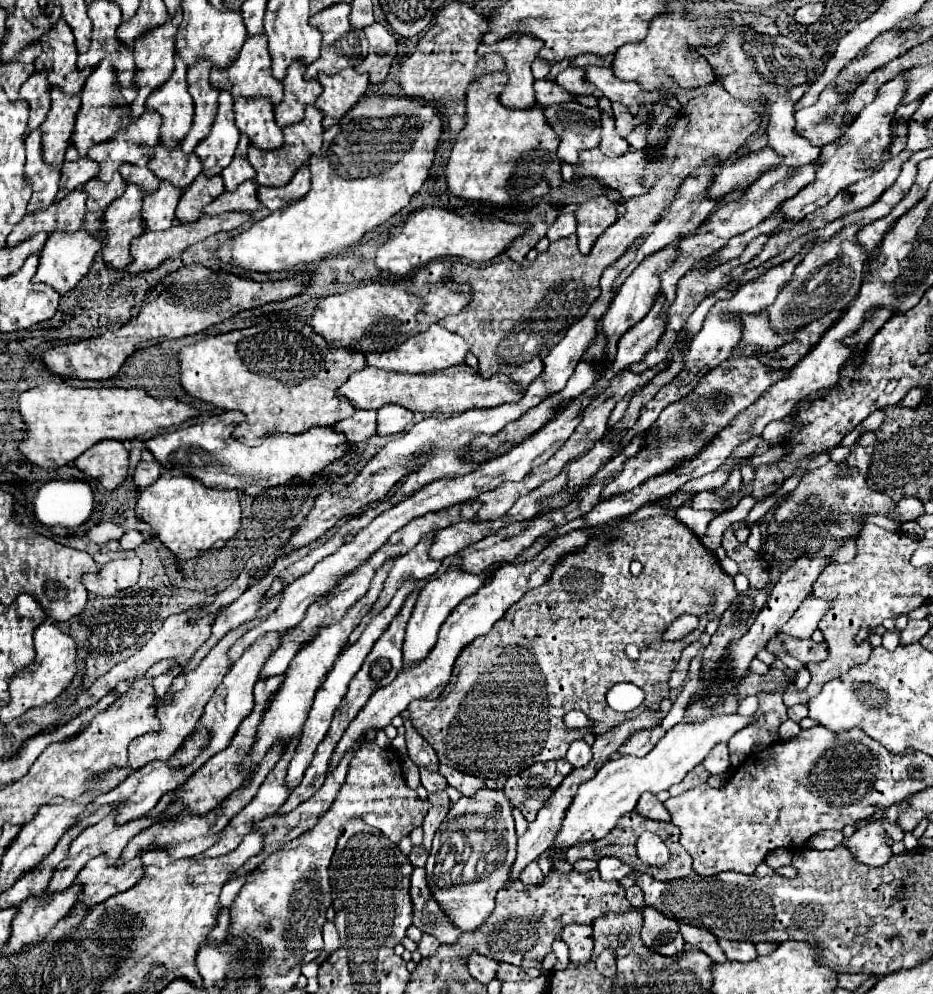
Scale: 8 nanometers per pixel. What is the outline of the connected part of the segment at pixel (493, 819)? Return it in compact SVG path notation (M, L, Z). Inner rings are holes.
M484 786L484 788L478 788L474 796L462 796L456 804L452 804L448 816L436 830L428 864L426 864L428 886L436 902L440 904L440 908L444 908L444 912L452 918L452 922L458 928L462 928L464 932L478 930L486 922L486 918L492 914L494 896L508 882L508 874L514 858L516 858L516 830L514 830L514 818L512 818L512 804L502 790L492 790ZM468 814L482 816L484 820L462 820ZM442 846L448 846L448 852L442 852ZM461 878L480 878L480 880L461 883Z

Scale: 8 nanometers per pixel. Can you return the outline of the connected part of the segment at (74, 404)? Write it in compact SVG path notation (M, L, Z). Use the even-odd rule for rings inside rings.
M48 382L26 390L18 398L18 410L26 424L18 450L42 468L60 468L104 438L132 440L152 430L178 426L198 412L176 400L156 400L140 388L76 388L64 382Z

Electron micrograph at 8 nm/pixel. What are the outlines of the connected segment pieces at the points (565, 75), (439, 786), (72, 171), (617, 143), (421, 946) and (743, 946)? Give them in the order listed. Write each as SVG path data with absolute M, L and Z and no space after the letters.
M568 66L556 76L556 84L570 92L572 96L588 96L594 92L594 88L584 80L584 70Z
M420 766L420 780L422 780L422 786L428 792L438 792L438 790L444 790L446 788L444 776L440 776L440 772L430 772L424 766Z
M70 144L62 166L58 196L64 196L64 192L72 192L72 188L82 188L82 184L96 178L98 172L100 172L100 164L96 164L88 156L80 156L74 144Z
M602 110L602 142L598 146L606 156L620 156L628 152L628 142L616 134L614 116Z
M424 934L424 936L422 936L422 940L418 942L418 950L420 950L420 954L422 954L424 958L434 956L434 954L436 954L436 950L438 950L438 946L440 946L440 942L438 942L432 934Z
M718 940L722 952L726 954L728 960L738 960L738 962L750 962L756 958L754 944L748 942L730 942L730 940Z

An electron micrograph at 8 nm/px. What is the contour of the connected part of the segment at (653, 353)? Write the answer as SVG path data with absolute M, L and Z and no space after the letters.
M758 236L752 244L748 244L748 252L744 252L744 256L740 256L740 258L736 258L736 260L730 260L730 262L726 262L726 264L720 264L718 268L714 268L712 272L700 272L700 270L694 270L694 272L688 272L680 282L678 282L678 288L676 288L676 300L674 300L674 304L670 306L670 310L668 310L668 320L666 320L666 332L662 334L662 338L658 340L658 344L656 344L656 348L654 350L648 350L648 354L644 354L644 360L642 360L642 364L644 364L644 370L648 370L648 368L652 368L652 366L656 366L658 362L662 362L666 356L668 356L668 350L674 346L674 342L676 342L676 336L678 336L678 332L680 332L680 328L684 326L684 322L686 322L686 318L694 312L694 308L706 298L706 296L710 296L710 294L714 294L714 292L718 292L720 288L724 288L726 284L728 284L728 276L730 276L730 270L734 268L734 266L738 266L738 264L746 264L748 260L752 260L760 250L762 250L762 244L768 240L768 236Z

